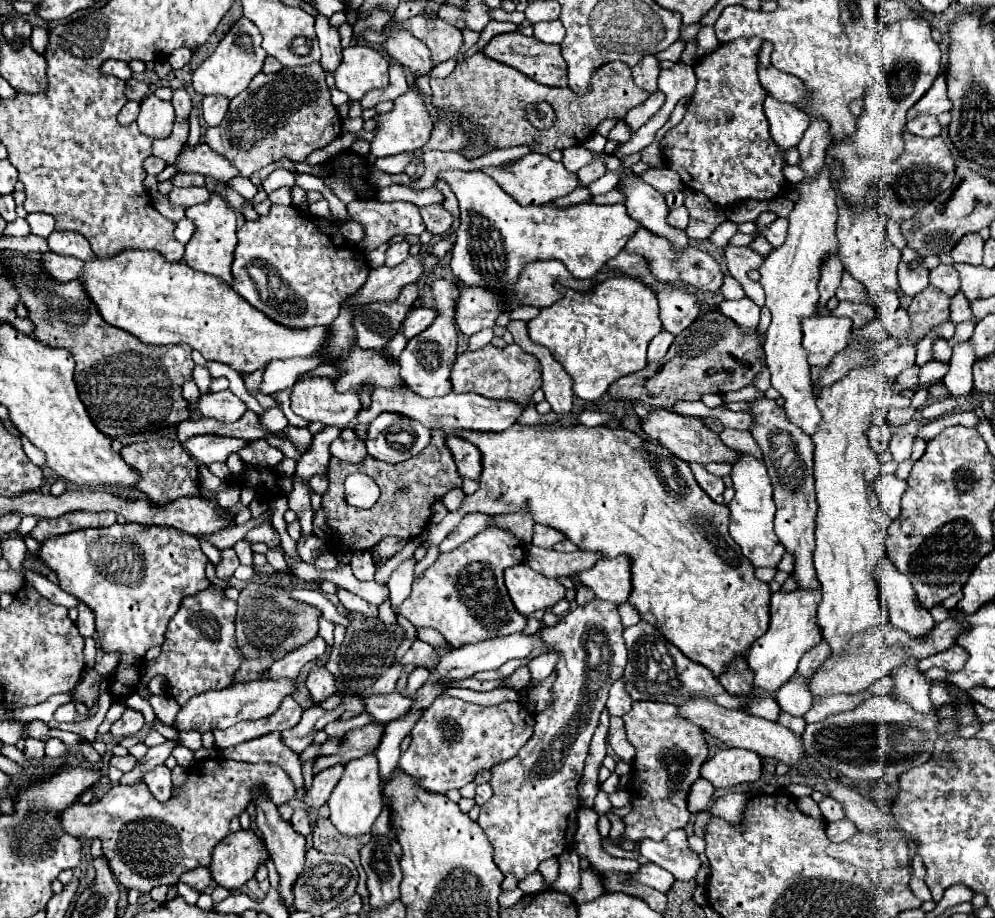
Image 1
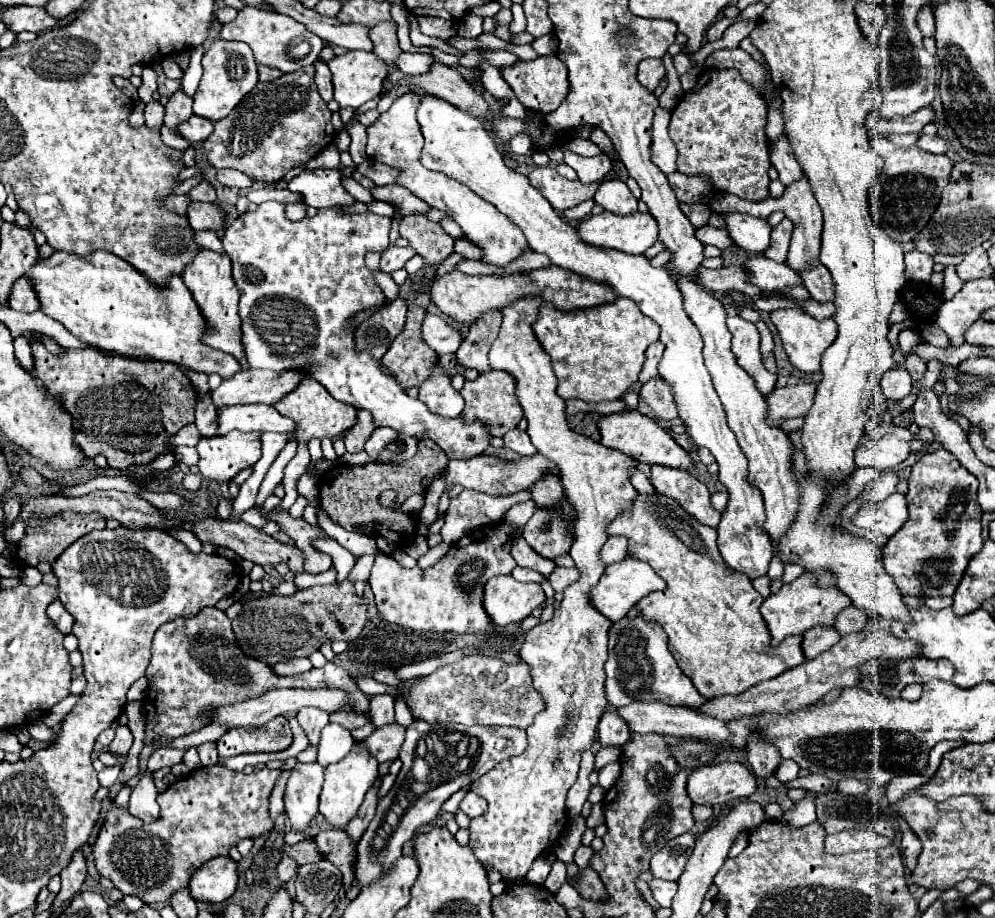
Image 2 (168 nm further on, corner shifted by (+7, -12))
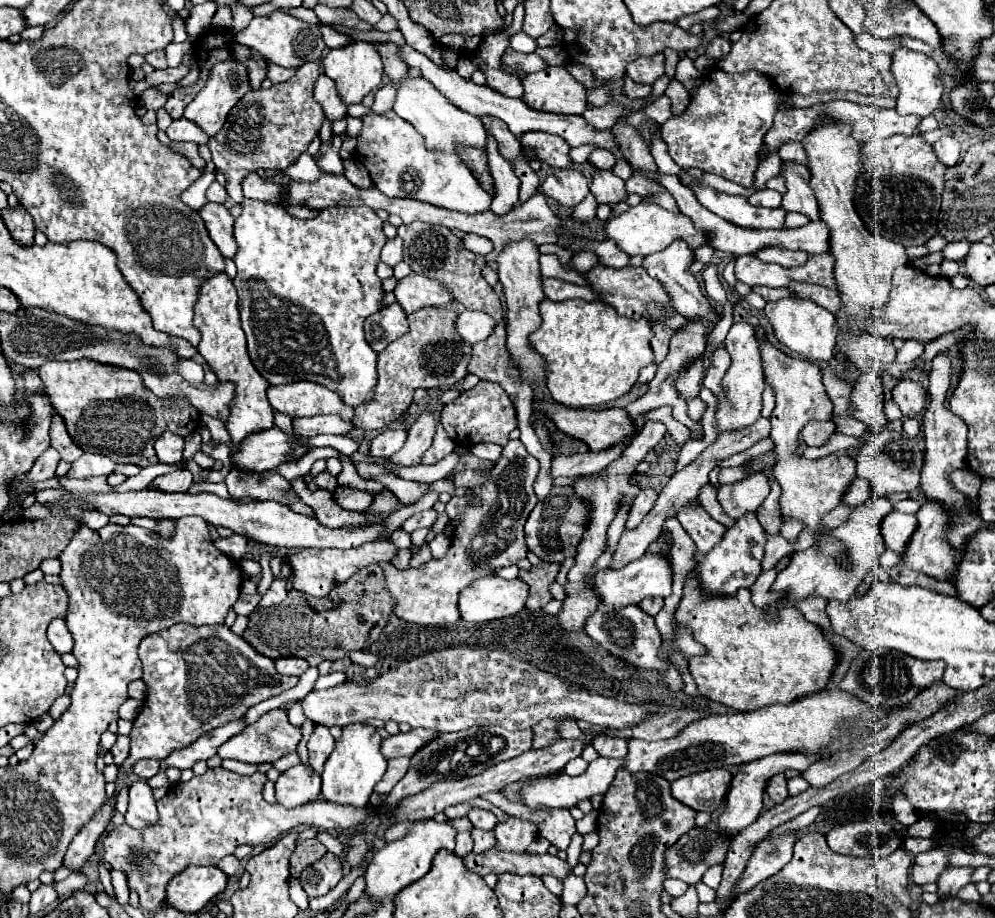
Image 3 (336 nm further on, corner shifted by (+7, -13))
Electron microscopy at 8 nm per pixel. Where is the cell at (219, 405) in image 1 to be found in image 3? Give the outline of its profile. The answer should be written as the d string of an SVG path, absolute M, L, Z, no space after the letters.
M311 416L311 418L293 418L293 430L299 436L315 434L347 434L353 424L337 416Z

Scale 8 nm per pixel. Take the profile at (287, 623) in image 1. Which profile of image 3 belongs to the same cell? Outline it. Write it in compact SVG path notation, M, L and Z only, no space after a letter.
M371 564L353 574L343 584L337 584L323 598L291 590L287 600L281 604L253 610L243 638L259 654L271 660L281 656L297 656L305 658L311 666L317 666L323 660L345 658L349 650L367 650L369 644L379 638L391 612L393 598L389 598L389 592L385 590L381 568Z

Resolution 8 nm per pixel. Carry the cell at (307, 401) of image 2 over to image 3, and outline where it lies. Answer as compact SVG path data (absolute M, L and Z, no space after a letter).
M291 382L281 386L271 386L267 398L275 412L297 416L317 416L317 414L337 414L345 422L353 420L353 408L341 402L341 396L333 390L327 390L315 382Z

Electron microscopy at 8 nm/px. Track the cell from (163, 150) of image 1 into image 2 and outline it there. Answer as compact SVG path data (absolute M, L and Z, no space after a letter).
M175 93L169 103L165 105L165 125L169 129L175 129L179 123L187 121L191 117L191 105L193 105L193 99L185 93Z

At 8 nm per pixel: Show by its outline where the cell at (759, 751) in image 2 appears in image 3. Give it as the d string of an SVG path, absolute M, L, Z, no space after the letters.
M775 774L773 778L769 778L769 782L765 786L765 792L771 796L771 800L775 804L783 802L787 798L787 780L785 780L785 774Z

